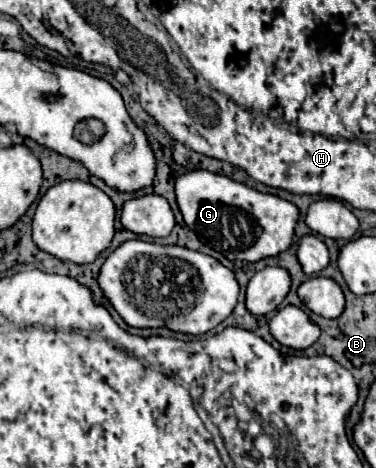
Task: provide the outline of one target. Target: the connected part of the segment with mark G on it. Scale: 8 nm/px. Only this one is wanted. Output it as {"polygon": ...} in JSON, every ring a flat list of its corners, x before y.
{"polygon":[[194,170,194,172,178,176,174,190,176,190,176,200,184,216,184,222,200,236,200,240,206,246,224,254,232,262,234,260,258,262,268,256,278,256,280,252,286,252,292,246,292,236,300,218,300,210,288,200,282,200,272,194,262,194,254,188,248,188,246,184,234,182,220,174,212,174,208,170]]}

